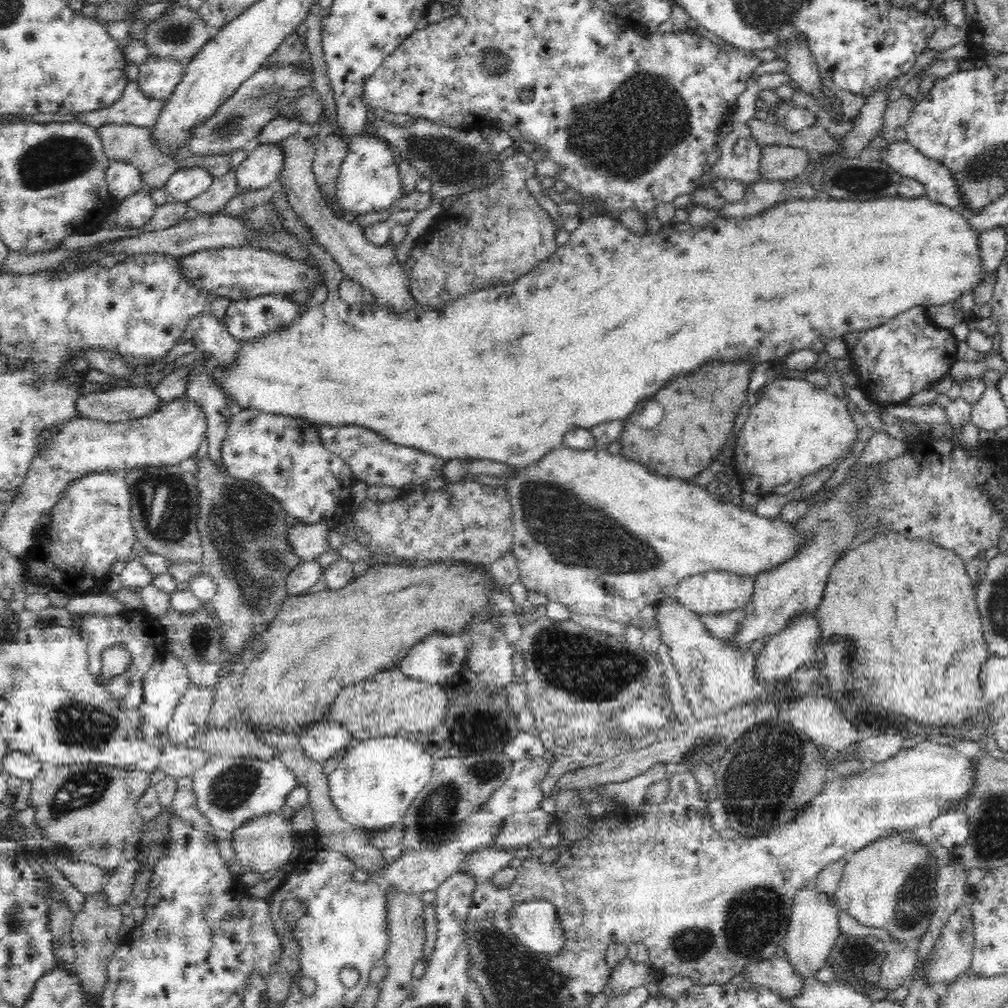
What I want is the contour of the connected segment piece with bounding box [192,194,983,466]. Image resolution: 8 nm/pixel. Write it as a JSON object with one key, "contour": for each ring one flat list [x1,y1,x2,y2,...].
{"contour":[[898,194,898,195,896,195,896,196,893,196,893,197,886,197,886,198,883,198,883,199,878,199,878,200,848,200,848,199,842,199,842,200,836,200,836,199,832,199,832,198,825,198,825,197,823,197,823,196,821,196,821,197,818,197,818,196,816,196,816,197,815,197,815,198,812,198,812,199,790,199,790,200,788,200,788,201,784,201,784,202,782,202,782,203,778,203,778,204,775,204,775,205,774,205,774,206,773,206,773,207,772,207,772,208,770,208,770,209,766,209,766,210,764,210,764,212,760,212,760,214,756,214,756,216,740,216,740,218,728,218,728,217,727,217,727,216,718,216,718,217,717,217,717,218,714,218,714,220,712,220,712,224,708,224,708,226,706,226,706,228,696,228,696,227,695,227,695,226,693,226,693,225,692,225,692,224,690,224,690,223,689,223,689,222,687,222,687,221,685,221,685,222,683,222,683,223,675,223,675,221,673,221,673,222,671,222,671,223,670,223,670,224,666,224,666,225,664,225,664,226,662,226,662,227,661,227,661,228,660,228,660,232,647,232,647,234,644,234,644,235,643,235,643,236,640,236,640,235,636,235,636,233,634,233,634,232,632,232,632,231,628,231,628,228,626,228,626,227,625,227,625,226,624,226,624,225,623,225,623,224,622,224,622,223,621,223,621,221,620,221,620,220,619,220,619,219,616,219,616,218,612,218,612,216,610,216,610,215,608,215,608,214,601,214,601,213,598,213,598,214,595,214,595,215,592,215,592,216,591,216,591,217,589,217,589,218,588,218,588,219,587,219,587,220,586,220,586,221,583,221,583,222,581,222,581,223,580,223,580,224,579,224,579,226,578,226,578,227,577,227,577,228,576,228,576,229,575,229,575,230,574,230,574,232,572,232,572,235,571,235,571,236,570,236,570,239,569,239,569,240,568,240,568,242,566,242,566,244,564,244,564,246,562,246,562,248,559,248,559,250,558,250,558,251,557,251,557,252,556,252,556,253,555,253,555,254,554,254,554,255,553,255,553,256,551,256,551,258,548,258,548,259,547,259,547,260,544,260,544,261,543,261,543,262,540,262,540,264,538,264,538,266,536,266,536,268,534,268,534,269,533,269,533,270,532,270,532,271,531,271,531,272,528,272,528,273,527,273,527,274,524,274,524,276,522,276,522,277,521,277,521,278,520,278,520,279,519,279,519,280,516,280,516,281,512,281,512,282,508,282,508,283,506,283,506,284,500,284,500,283,497,283,497,284,490,284,490,286,488,286,488,288,482,288,482,289,480,289,480,290,476,290,476,292,471,292,471,294,468,294,468,295,467,295,467,296,464,296,464,297,462,297,462,296,460,296,460,297,458,297,458,298,456,298,456,299,455,299,455,300,450,300,450,301,447,301,447,302,446,302,446,303,444,303,444,304,442,304,442,306,441,306,441,308,440,308,440,309,432,309,432,308,430,308,430,309,428,309,428,308,424,308,424,307,420,307,420,306,419,306,419,305,418,305,418,304,416,304,416,305,415,305,415,308,414,308,414,309,409,309,409,310,408,310,408,311,407,311,407,312,406,312,406,313,402,313,402,314,398,314,398,313,396,313,396,311,394,311,394,309,392,309,392,307,382,307,382,305,378,305,378,302,376,302,376,304,375,304,375,305,376,305,376,306,372,306,372,304,368,304,368,302,360,302,360,303,357,303,357,304,354,304,354,305,350,305,350,304,347,304,347,303,346,303,346,302,344,302,344,301,342,301,342,299,340,299,340,294,338,294,338,292,337,292,337,291,329,291,329,295,328,295,328,297,327,297,327,298,326,298,326,301,325,301,325,302,324,302,324,303,323,303,323,304,316,304,316,305,315,305,315,304,310,304,310,305,308,305,308,306,307,306,307,307,306,307,306,308,305,308,305,309,304,309,304,312,300,312,300,314,298,314,298,315,297,315,297,316,296,316,296,317,295,317,295,318,294,318,294,319,293,319,293,320,292,320,292,321,291,321,291,322,290,322,290,323,289,323,289,325,286,325,286,326,282,326,282,325,281,325,281,326,280,326,280,327,278,327,278,328,274,328,274,329,268,329,268,332,266,332,266,333,263,333,263,334,262,334,262,335,261,335,261,336,256,336,256,338,252,338,252,340,240,340,240,341,238,341,238,343,240,343,240,350,238,350,238,352,236,352,236,358,234,358,234,360,232,360,232,364,220,364,220,363,219,363,219,362,217,362,217,364,212,364,212,368,210,368,210,367,207,367,207,365,199,365,199,363,198,363,198,361,197,361,197,362,196,362,196,363,197,363,197,367,196,367,196,368,195,368,195,370,194,370,194,371,192,371,192,374,202,374,202,372,209,372,209,374,211,374,211,378,213,378,213,380,214,380,214,381,215,381,215,382,216,382,216,383,217,383,217,386,218,386,218,387,220,387,220,389,222,389,222,391,224,391,224,393,226,393,226,395,228,395,228,397,230,397,230,400,232,400,232,402,236,402,236,403,238,403,238,404,240,404,240,406,243,406,243,408,244,408,244,409,256,409,256,410,257,410,257,411,262,411,262,412,265,412,265,413,270,413,270,414,275,414,275,415,287,415,287,416,294,416,294,417,299,417,299,418,300,418,300,419,305,419,305,420,308,420,308,421,310,421,310,422,312,422,312,423,318,423,318,424,320,424,320,425,330,425,330,426,346,426,346,425,356,425,356,426,359,426,359,427,364,427,364,428,367,428,367,429,370,429,370,430,373,430,373,431,374,431,374,432,376,432,376,433,380,433,380,436,383,436,383,437,384,437,384,438,385,438,385,439,386,439,386,440,388,440,388,441,390,441,390,442,392,442,392,443,394,443,394,444,397,444,397,445,400,445,400,446,405,446,405,447,410,447,410,448,415,448,415,449,418,449,418,450,420,450,420,451,422,451,422,452,424,452,424,453,426,453,426,454,429,454,429,455,434,455,434,456,436,456,436,457,438,457,438,458,441,458,441,459,444,459,444,460,445,460,445,461,446,461,446,462,447,462,447,461,449,461,449,460,452,460,452,459,460,459,460,460,466,460,466,459,476,459,476,458,478,458,478,459,490,459,490,460,495,460,495,461,496,461,496,462,501,462,501,463,506,463,506,464,507,464,507,465,509,465,509,466,528,466,528,464,533,464,533,463,534,463,534,462,536,462,536,461,538,461,538,460,540,460,540,458,542,458,542,457,543,457,543,456,544,456,544,455,545,455,545,454,546,454,546,453,547,453,547,452,550,452,550,451,551,451,551,450,552,450,552,449,554,449,554,448,555,448,555,447,559,447,559,446,560,446,560,445,562,445,562,444,563,444,563,438,564,438,564,435,565,435,565,434,566,434,566,432,568,432,568,431,569,431,569,430,570,430,570,429,577,429,577,428,590,428,590,429,591,429,591,428,592,428,592,427,593,427,593,426,596,426,596,425,597,425,597,424,602,424,602,423,603,423,603,422,608,422,608,421,611,421,611,420,618,420,618,419,620,419,620,420,623,420,623,421,624,421,624,420,625,420,625,419,627,419,627,418,628,418,628,417,629,417,629,416,630,416,630,415,631,415,631,414,632,414,632,413,633,413,633,412,634,412,634,411,635,411,635,408,636,408,636,407,638,407,638,406,643,406,643,405,644,405,644,404,645,404,645,403,646,403,646,402,648,402,648,401,649,401,649,400,652,400,652,398,653,398,653,396,654,396,654,394,656,394,656,393,657,393,657,392,658,392,658,390,660,390,660,388,664,388,664,387,665,387,665,386,666,386,666,382,670,382,670,378,672,378,672,376,680,376,680,374,682,374,682,376,686,376,686,375,688,375,688,372,696,372,696,370,698,370,698,368,704,368,704,366,714,366,714,363,732,363,732,362,734,362,734,361,748,361,748,364,750,364,750,366,751,366,751,367,753,367,753,366,754,366,754,365,755,365,755,364,760,364,760,362,770,362,770,360,778,360,778,361,779,361,779,360,780,360,780,361,782,361,782,360,783,360,783,358,784,358,784,357,785,357,785,356,788,356,788,354,790,354,790,353,791,353,791,352,796,352,796,351,797,351,797,350,802,350,802,349,810,349,810,350,813,350,813,351,814,351,814,352,817,352,817,353,821,353,821,352,823,352,823,350,824,350,824,346,826,346,826,342,828,342,828,340,834,340,834,338,844,338,844,337,845,337,845,336,846,336,846,335,848,335,848,334,850,334,850,333,851,333,851,332,856,332,856,331,864,331,864,330,868,330,868,329,871,329,871,328,876,328,876,327,877,327,877,326,880,326,880,325,881,325,881,324,884,324,884,323,885,323,885,322,886,322,886,321,887,321,887,320,888,320,888,319,891,319,891,318,894,318,894,317,896,317,896,316,899,316,899,315,900,315,900,314,901,314,901,313,902,313,902,312,907,312,907,311,908,311,908,310,910,310,910,308,915,308,915,307,924,307,924,308,926,308,926,307,928,307,928,306,941,306,941,305,942,305,942,304,949,304,949,303,952,303,952,304,953,304,953,303,954,303,954,302,955,302,955,301,956,301,956,300,957,300,957,299,958,299,958,298,959,298,959,297,960,297,960,296,963,296,963,295,964,295,964,294,965,294,965,292,968,292,968,290,972,290,972,288,974,288,974,286,976,286,976,284,978,284,978,283,981,283,981,271,982,271,982,270,983,270,983,269,982,269,982,268,981,268,981,253,980,253,980,250,979,250,979,245,978,245,978,244,977,244,977,242,978,242,978,237,977,237,977,235,976,235,976,232,973,232,973,231,972,231,972,227,970,227,970,225,968,225,968,219,967,219,967,216,966,216,966,215,964,215,964,214,962,214,962,213,958,213,958,212,956,212,956,211,954,211,954,210,952,210,952,209,950,209,950,207,948,207,948,206,946,206,946,205,945,205,945,204,940,204,940,203,933,203,933,202,932,202,932,201,931,201,931,200,930,200,930,199,929,199,929,198,926,198,926,197,925,197,925,196,921,196,921,197,918,197,918,198,908,198,908,197,903,197,903,196,900,196,900,195,899,195,899,194]]}

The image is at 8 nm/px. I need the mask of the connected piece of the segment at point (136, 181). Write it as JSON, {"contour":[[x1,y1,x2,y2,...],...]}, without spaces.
{"contour":[[112,160,109,163,106,182,108,183,108,190,110,191,111,196,122,201,148,186,142,180,140,169,136,168,136,165,130,164,128,161,124,160]]}

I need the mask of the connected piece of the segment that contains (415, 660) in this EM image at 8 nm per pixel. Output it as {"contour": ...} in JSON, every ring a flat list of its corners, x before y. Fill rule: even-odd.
{"contour":[[432,633,420,642,417,642,406,657,403,657,398,664,398,668,408,676,429,683,441,683,454,676,456,672,465,671,465,655,467,643,460,635,444,635,442,633]]}

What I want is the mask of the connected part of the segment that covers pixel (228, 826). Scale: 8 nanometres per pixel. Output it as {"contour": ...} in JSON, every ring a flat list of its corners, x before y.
{"contour":[[214,756,193,780,200,812,214,828,228,831,235,831,256,816,280,811,290,792,299,786,296,773,279,760,271,763,242,756]]}

